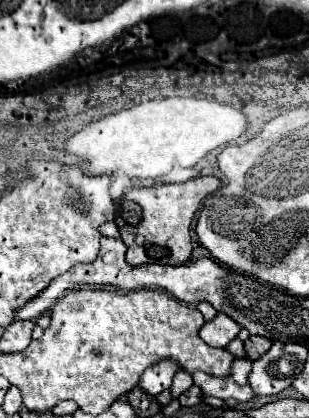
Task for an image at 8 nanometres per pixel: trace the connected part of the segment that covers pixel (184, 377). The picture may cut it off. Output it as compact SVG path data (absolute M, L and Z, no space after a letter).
M178 370L174 376L174 382L170 386L170 392L174 398L178 398L184 390L188 390L192 386L192 376L186 370Z

